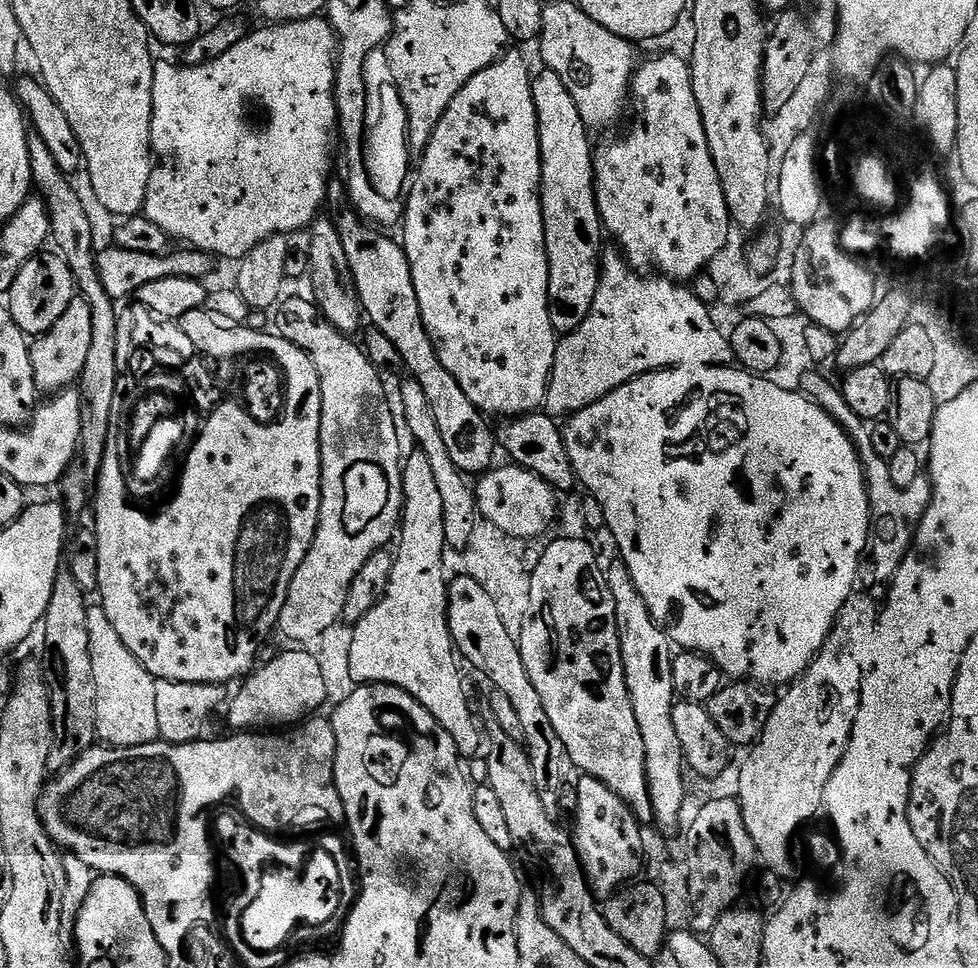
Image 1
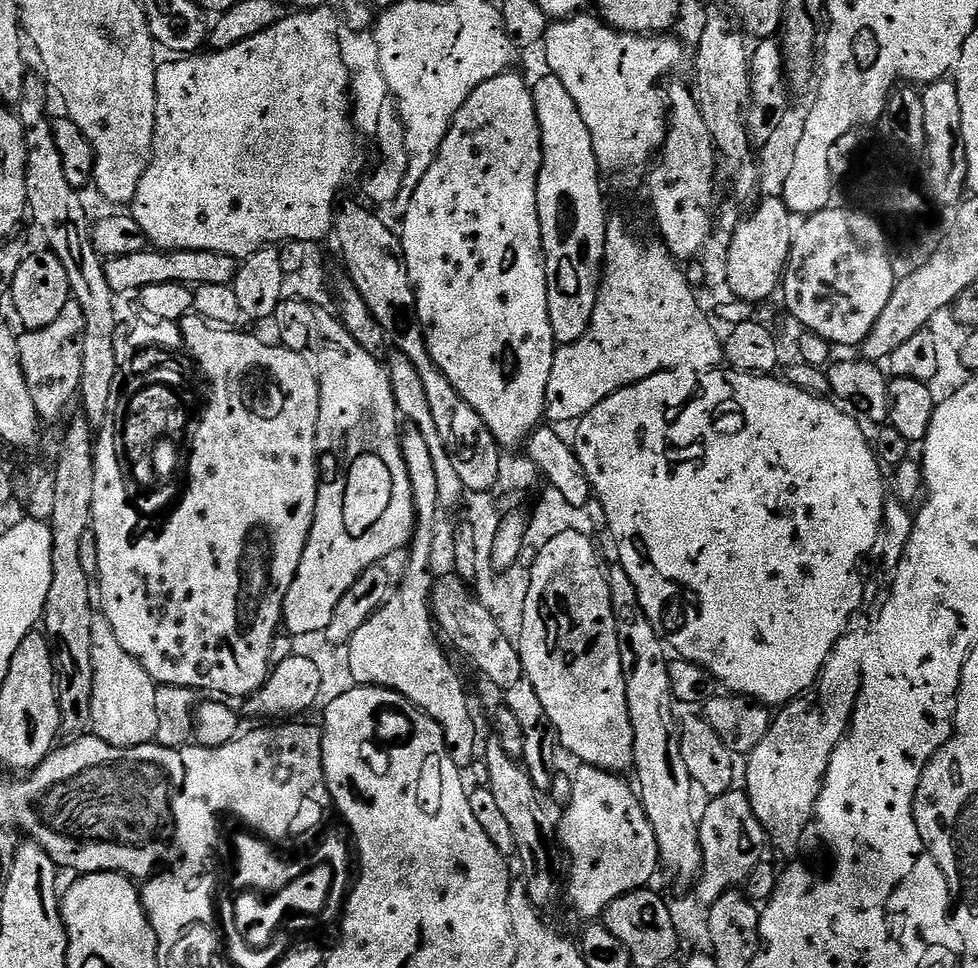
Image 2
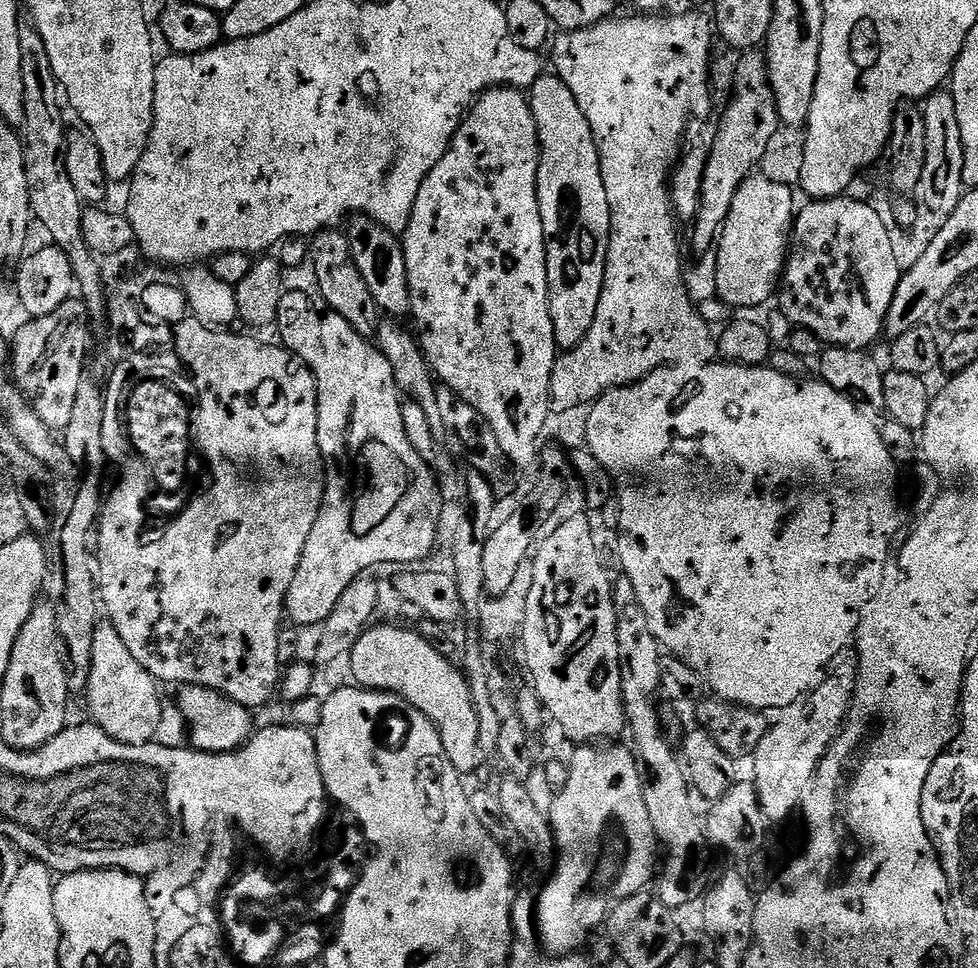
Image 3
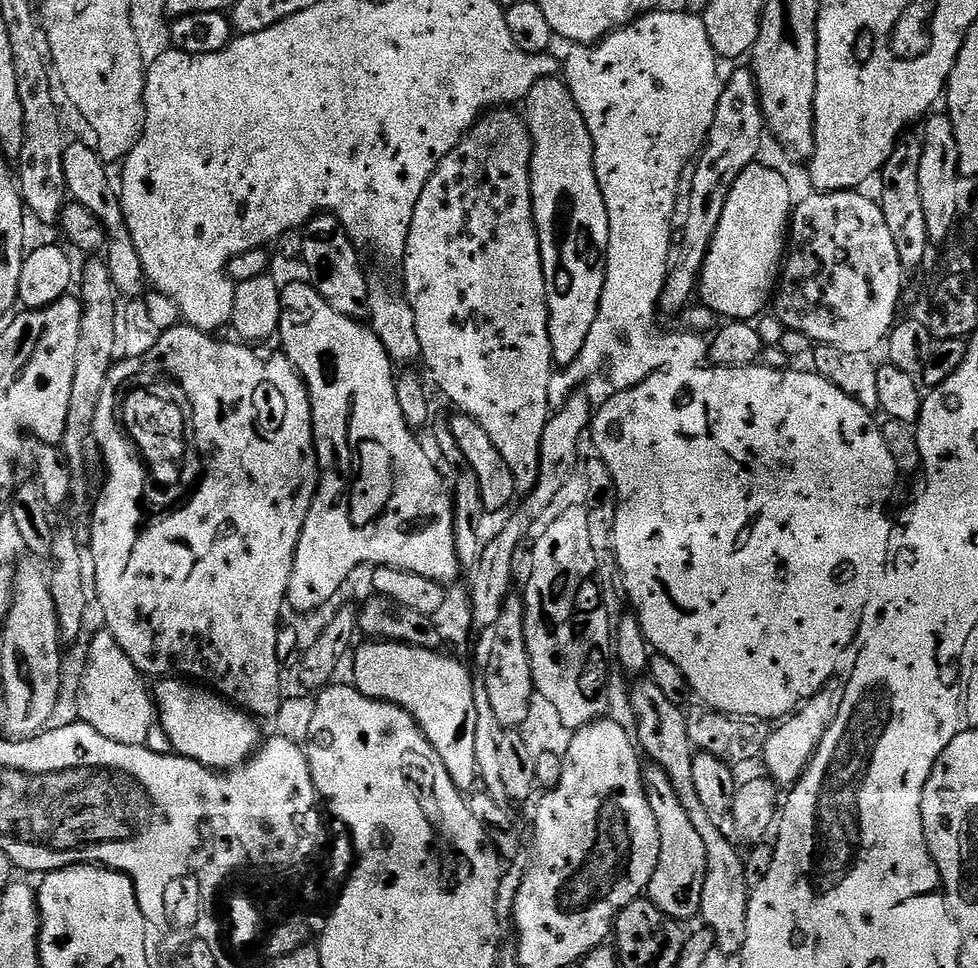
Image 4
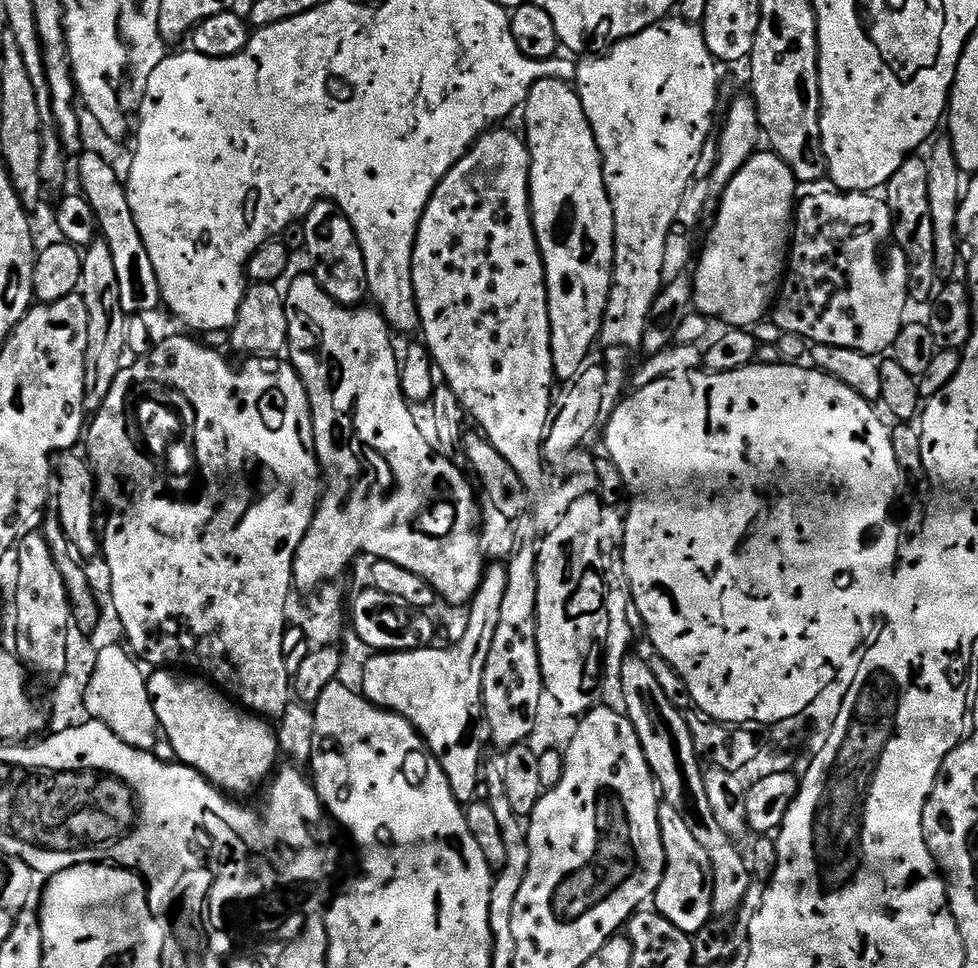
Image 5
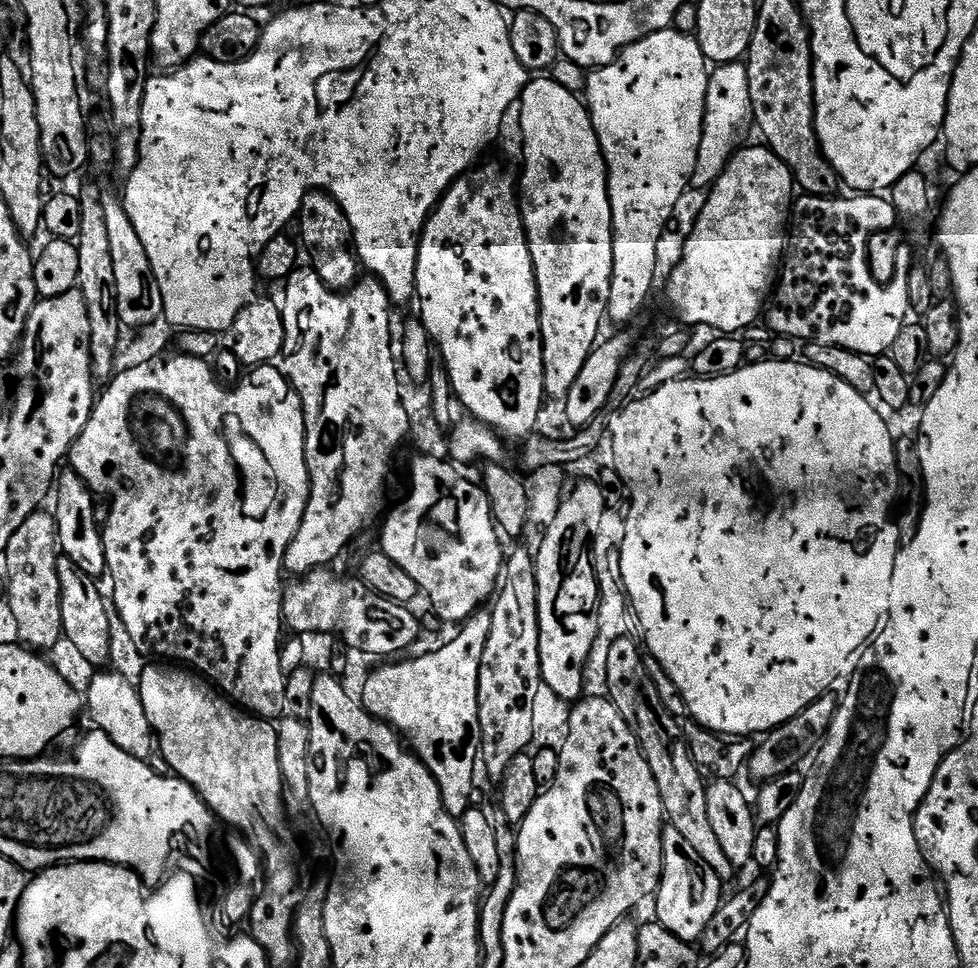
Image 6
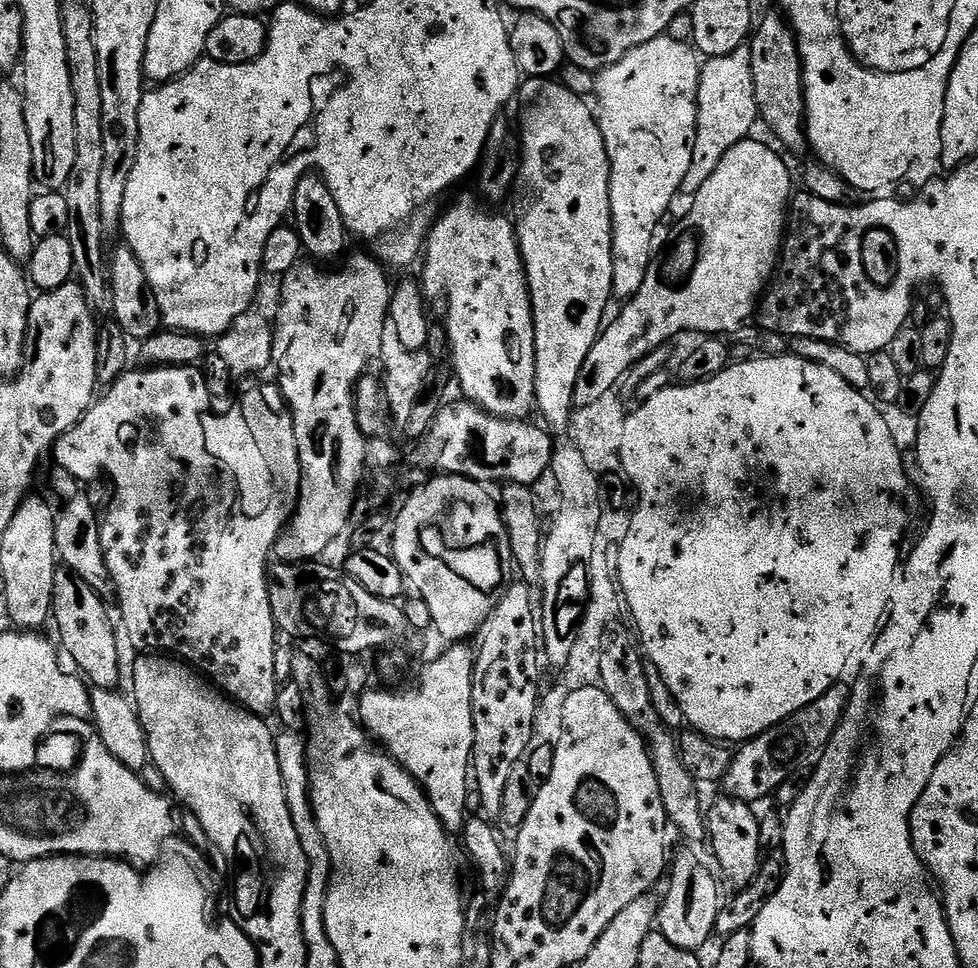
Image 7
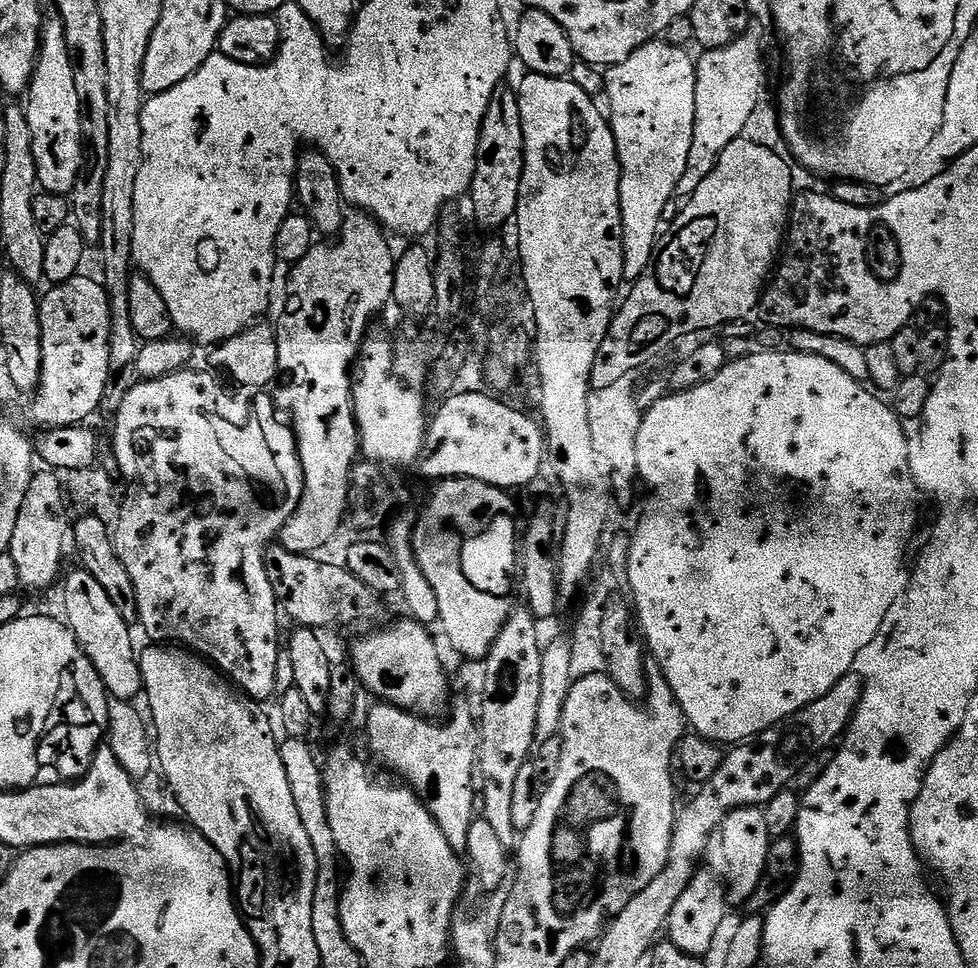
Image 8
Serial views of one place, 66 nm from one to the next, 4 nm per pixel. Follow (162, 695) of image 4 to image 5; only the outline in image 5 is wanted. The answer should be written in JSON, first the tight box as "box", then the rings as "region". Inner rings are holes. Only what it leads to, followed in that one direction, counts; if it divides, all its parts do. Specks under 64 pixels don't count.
{"box":[147,670,278,797],"region":[[[156,670],[153,676],[149,675],[147,677],[148,681],[148,693],[152,699],[152,705],[154,706],[154,714],[156,715],[156,722],[159,728],[159,731],[162,733],[163,739],[164,736],[166,739],[166,744],[169,748],[172,749],[172,755],[175,757],[179,763],[186,765],[188,768],[194,768],[197,772],[203,774],[203,776],[208,779],[208,783],[215,786],[219,791],[225,794],[231,794],[233,797],[244,796],[247,792],[252,792],[260,783],[263,785],[265,781],[273,775],[274,769],[277,767],[276,756],[278,757],[278,745],[277,745],[277,733],[273,731],[272,728],[268,729],[263,719],[261,717],[237,706],[221,689],[213,686],[207,679],[204,678],[192,678],[196,680],[187,680],[187,675],[177,674],[172,670]]]}

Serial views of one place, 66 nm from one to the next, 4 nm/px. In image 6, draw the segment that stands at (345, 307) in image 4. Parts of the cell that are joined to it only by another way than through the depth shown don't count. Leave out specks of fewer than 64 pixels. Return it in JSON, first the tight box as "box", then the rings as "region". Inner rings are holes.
{"box":[299,190,358,290],"region":[[[324,190],[308,192],[300,207],[299,218],[302,224],[300,240],[305,249],[308,247],[312,251],[311,267],[316,269],[324,285],[337,290],[351,288],[358,280],[358,257],[352,249],[352,227],[338,201]]]}

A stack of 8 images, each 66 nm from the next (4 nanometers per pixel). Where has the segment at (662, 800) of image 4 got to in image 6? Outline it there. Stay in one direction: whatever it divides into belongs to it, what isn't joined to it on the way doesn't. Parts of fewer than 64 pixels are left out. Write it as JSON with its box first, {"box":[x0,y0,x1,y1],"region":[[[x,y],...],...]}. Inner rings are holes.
{"box":[654,827,721,942],"region":[[[665,827],[664,877],[660,880],[660,887],[654,897],[655,919],[659,924],[678,938],[689,942],[699,941],[721,906],[720,887],[720,875],[706,862],[702,862],[698,850],[694,850],[694,846],[690,846],[690,842],[686,842],[686,838],[682,838],[676,828]]]}

